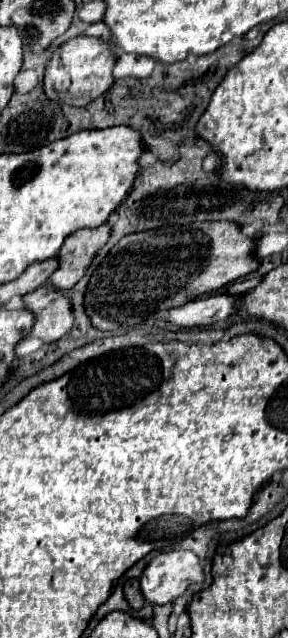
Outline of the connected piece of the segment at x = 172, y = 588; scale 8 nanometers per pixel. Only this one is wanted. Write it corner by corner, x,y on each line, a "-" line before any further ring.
173,550
155,556
139,576
139,588
147,602
167,604
181,596
191,584
203,582
199,558
189,550

